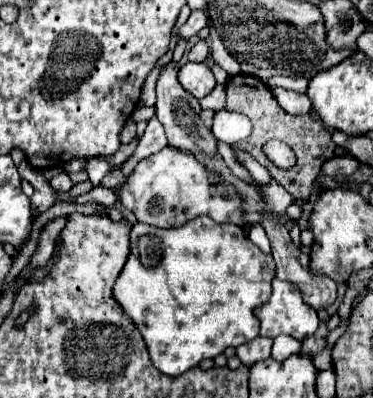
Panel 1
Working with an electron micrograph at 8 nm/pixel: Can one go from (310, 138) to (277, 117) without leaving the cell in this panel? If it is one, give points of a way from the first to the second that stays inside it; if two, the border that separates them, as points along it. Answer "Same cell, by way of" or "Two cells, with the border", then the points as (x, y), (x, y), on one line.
Same cell, by way of (291, 133)

